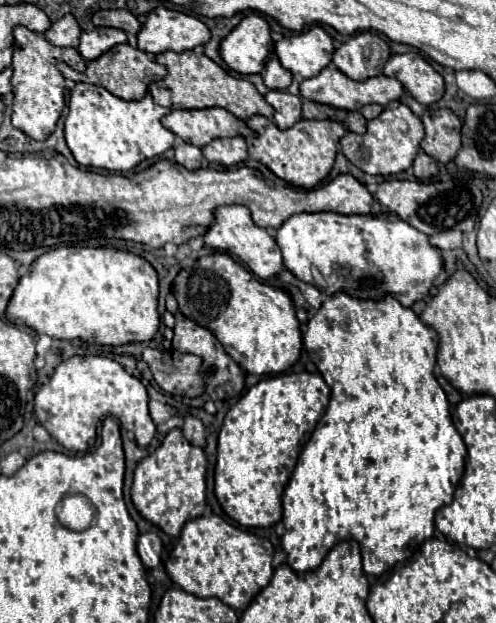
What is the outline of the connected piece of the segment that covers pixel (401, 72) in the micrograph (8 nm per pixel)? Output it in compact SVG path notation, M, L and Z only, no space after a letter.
M419 52L393 54L383 74L397 78L405 90L425 106L441 100L445 92L443 76Z

